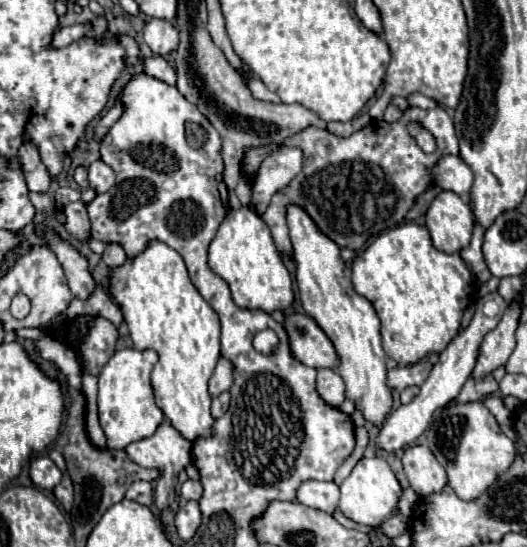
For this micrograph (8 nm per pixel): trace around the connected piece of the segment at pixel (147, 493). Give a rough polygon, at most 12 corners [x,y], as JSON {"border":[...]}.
{"border":[[134,482],[126,498],[144,506],[154,502],[150,482]]}

